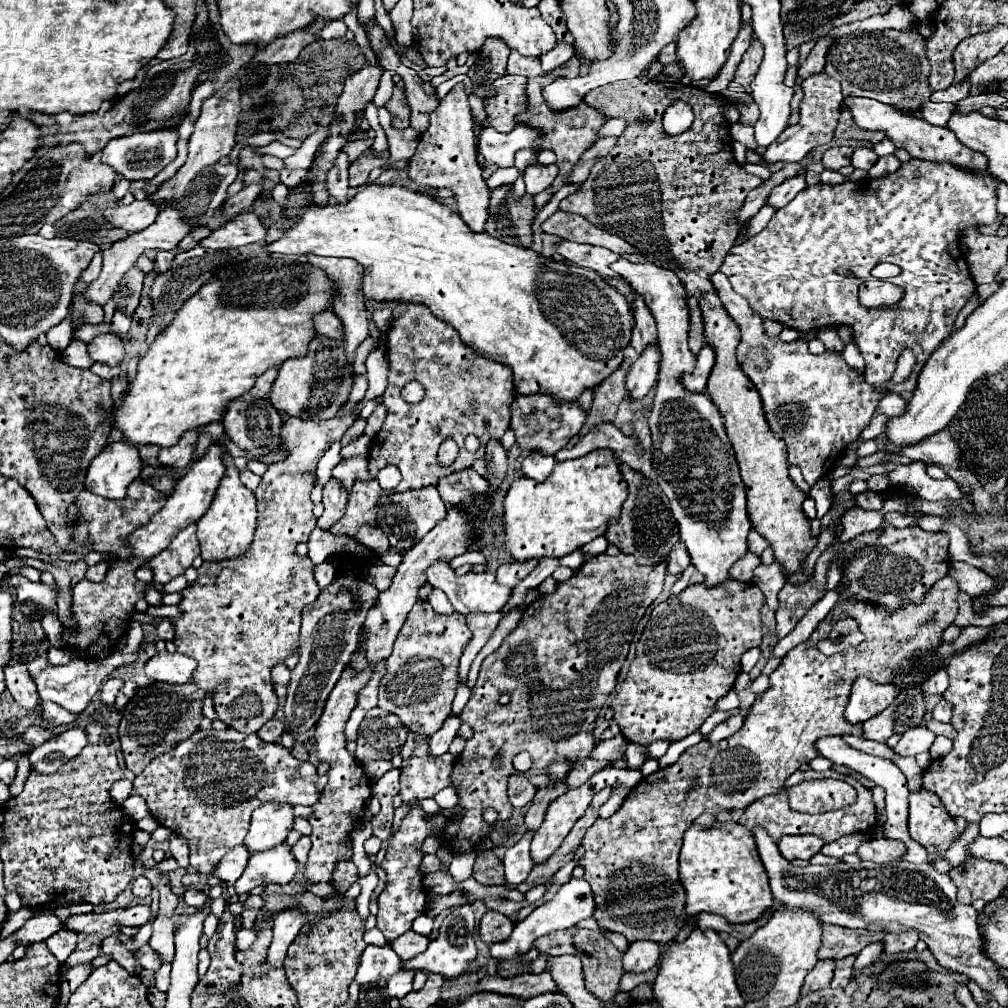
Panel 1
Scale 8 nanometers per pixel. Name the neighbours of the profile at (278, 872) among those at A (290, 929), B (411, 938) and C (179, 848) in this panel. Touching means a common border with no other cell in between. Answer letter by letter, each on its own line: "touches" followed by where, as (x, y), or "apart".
A: apart
B: apart
C: apart

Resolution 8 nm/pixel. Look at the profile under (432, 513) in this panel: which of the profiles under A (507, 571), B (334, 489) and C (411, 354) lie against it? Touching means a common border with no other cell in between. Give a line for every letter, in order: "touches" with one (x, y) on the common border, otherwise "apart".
A: apart
B: apart
C: touches (415, 488)

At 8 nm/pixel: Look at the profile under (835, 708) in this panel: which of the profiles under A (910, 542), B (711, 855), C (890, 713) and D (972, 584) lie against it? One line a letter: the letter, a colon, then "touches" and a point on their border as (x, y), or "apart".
A: touches (897, 607)
B: touches (678, 873)
C: touches (863, 730)
D: touches (954, 581)

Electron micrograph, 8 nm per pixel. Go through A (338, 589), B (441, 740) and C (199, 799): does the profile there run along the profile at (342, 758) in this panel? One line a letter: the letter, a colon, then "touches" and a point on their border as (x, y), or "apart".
A: touches (328, 696)
B: apart
C: touches (318, 799)

